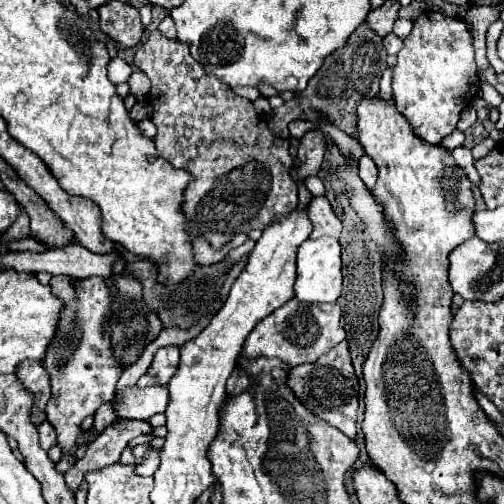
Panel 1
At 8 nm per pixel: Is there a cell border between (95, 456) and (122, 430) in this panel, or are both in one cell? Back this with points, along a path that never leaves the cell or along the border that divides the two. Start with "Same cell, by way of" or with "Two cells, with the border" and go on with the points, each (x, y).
Same cell, by way of (112, 457)

